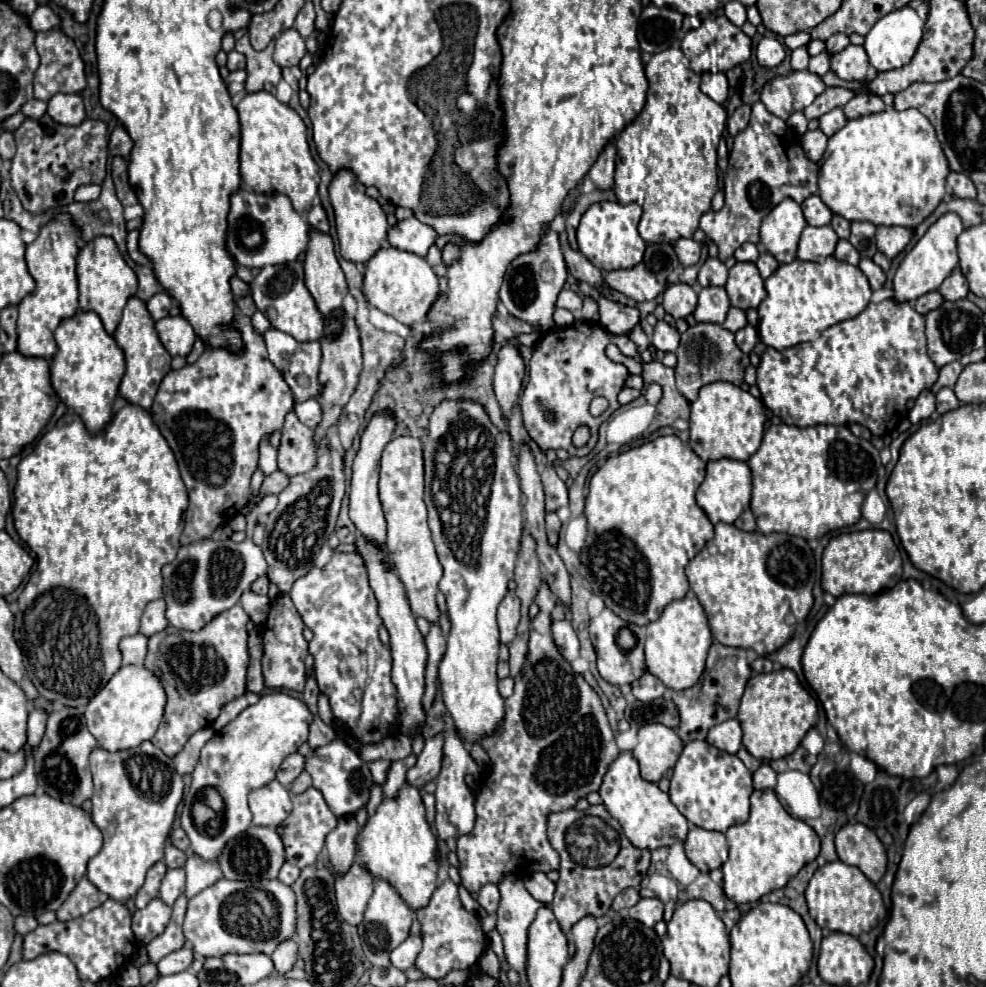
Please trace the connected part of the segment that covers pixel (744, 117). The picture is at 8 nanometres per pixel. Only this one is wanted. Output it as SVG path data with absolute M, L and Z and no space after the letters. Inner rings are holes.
M741 104L727 120L727 130L731 136L735 136L739 130L743 130L749 124L749 116L751 116L751 106L749 104Z

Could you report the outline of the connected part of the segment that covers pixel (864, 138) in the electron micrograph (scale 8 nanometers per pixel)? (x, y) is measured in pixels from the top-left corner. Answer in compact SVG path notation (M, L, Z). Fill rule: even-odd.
M885 108L883 112L879 114L867 114L867 116L859 116L859 118L853 118L853 120L847 120L847 124L837 130L831 138L829 138L829 144L827 144L827 150L823 154L823 158L819 160L819 172L817 172L817 184L819 184L819 196L821 200L839 216L847 218L847 220L867 220L867 222L873 222L875 226L905 226L905 228L915 228L917 224L921 224L937 206L939 202L945 198L945 178L949 174L949 164L947 164L947 158L943 156L943 150L941 150L941 144L935 136L935 130L931 126L931 122L915 108L909 108L909 110L895 110L895 108Z

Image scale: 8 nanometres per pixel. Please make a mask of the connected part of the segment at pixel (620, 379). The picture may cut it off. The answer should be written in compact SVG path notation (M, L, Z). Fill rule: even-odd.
M573 322L567 328L555 326L537 340L529 362L529 382L521 396L521 412L529 436L539 444L543 452L549 448L553 450L563 448L571 456L587 456L597 442L599 424L619 408L617 394L625 388L629 372L623 364L617 364L605 356L605 346L611 342L619 346L623 356L637 358L637 348L629 338L611 334L601 324L591 324L591 322ZM595 396L603 396L609 400L609 408L597 418L589 414L589 402ZM547 410L553 410L557 414L555 422L549 422L545 418ZM581 424L589 426L591 438L585 446L575 448L571 436Z

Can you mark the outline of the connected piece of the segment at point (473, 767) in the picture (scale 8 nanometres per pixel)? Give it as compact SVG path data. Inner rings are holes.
M447 728L443 730L443 760L441 760L441 772L437 776L437 790L435 790L435 798L437 798L437 836L439 840L445 838L459 838L467 832L471 832L473 824L475 824L475 798L469 790L469 786L465 784L465 774L482 773L473 758L469 756L469 750L465 748L463 738L459 736L459 732L455 728Z

